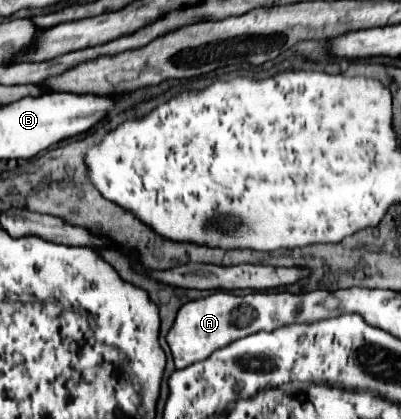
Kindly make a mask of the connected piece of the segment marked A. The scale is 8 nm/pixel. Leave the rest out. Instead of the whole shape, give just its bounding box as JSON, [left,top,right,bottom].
[165,290,335,370]

